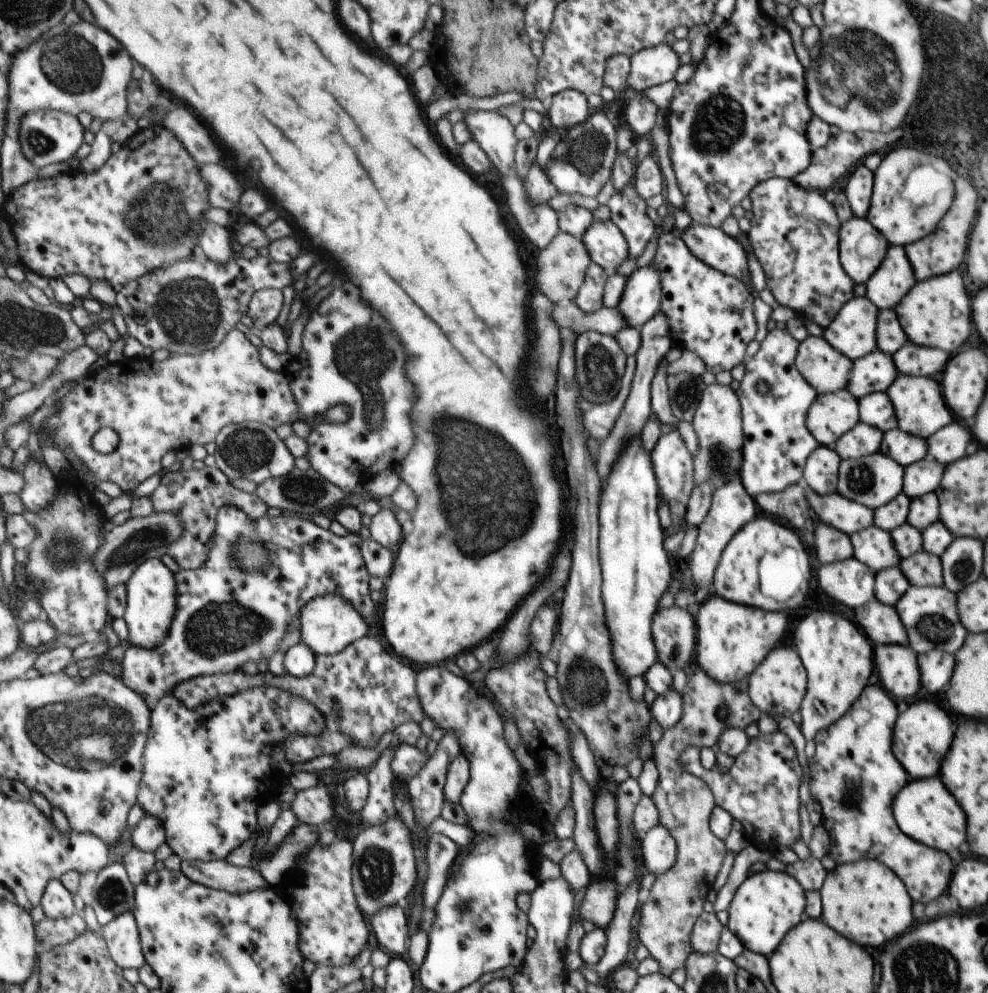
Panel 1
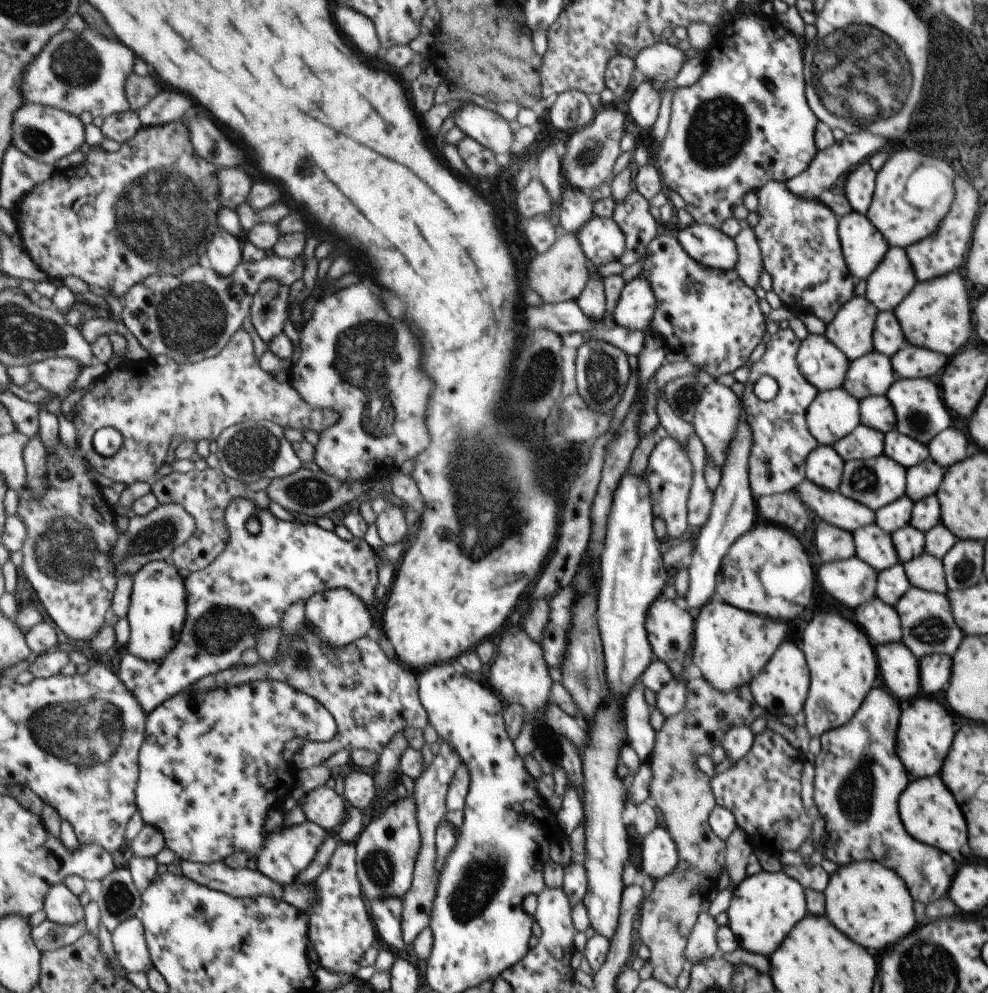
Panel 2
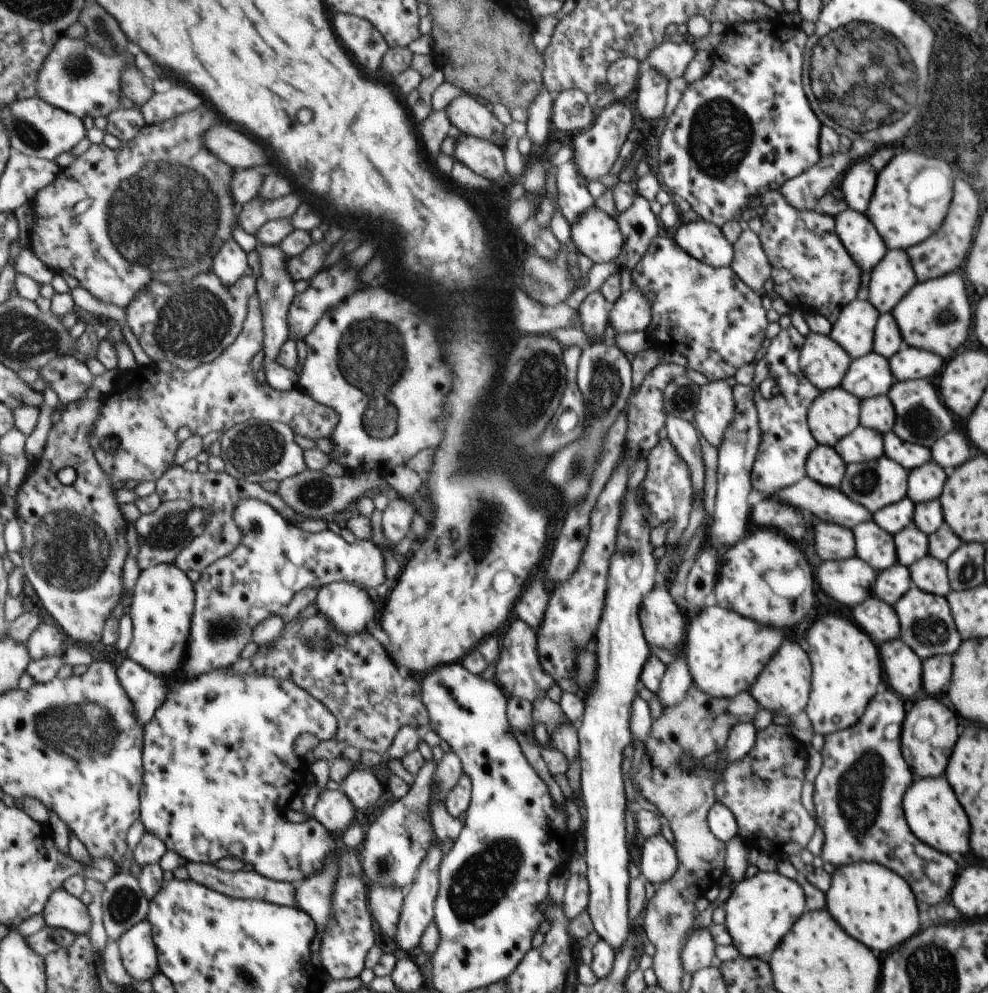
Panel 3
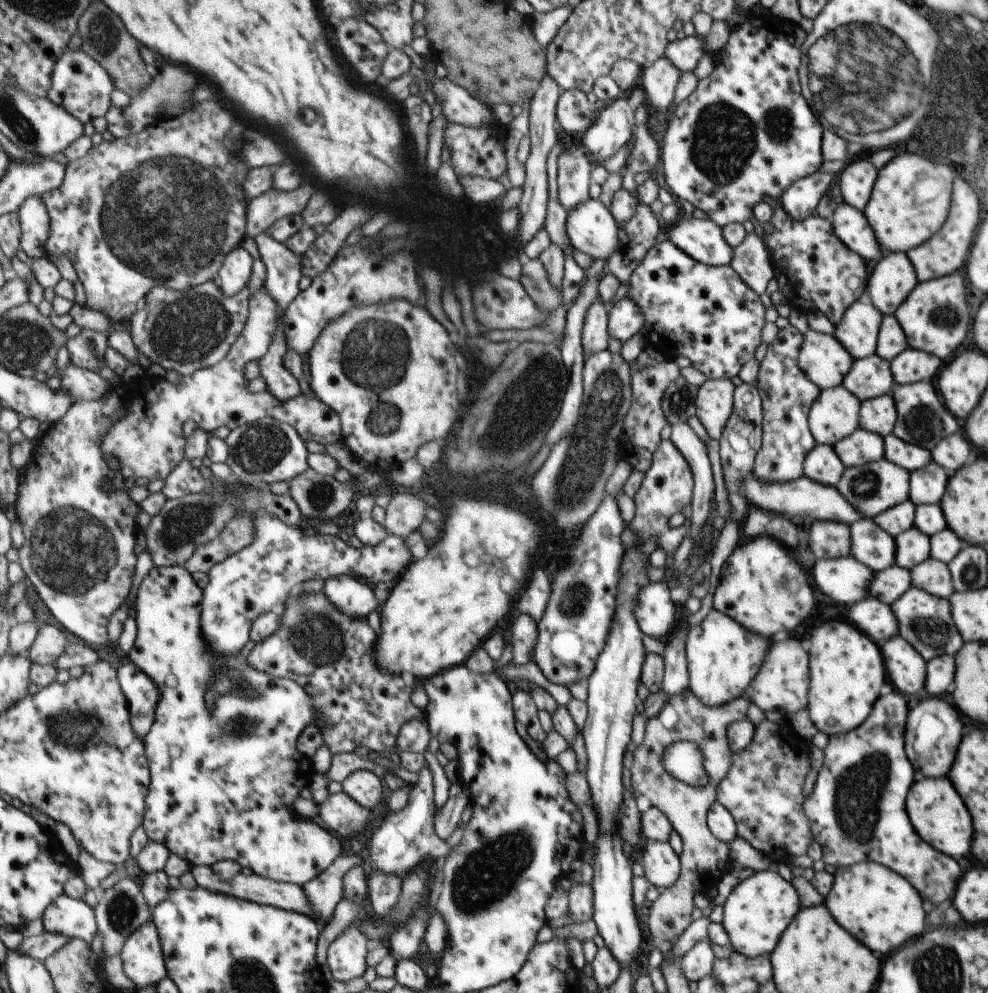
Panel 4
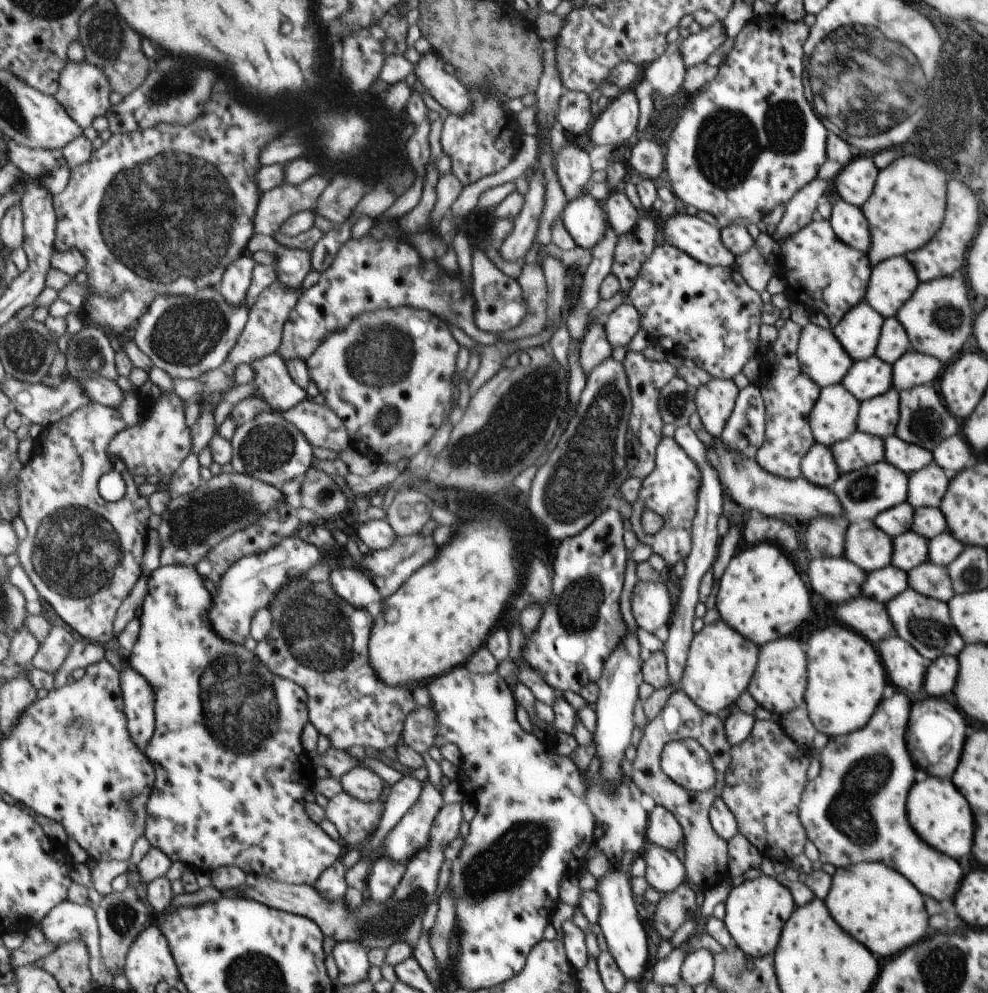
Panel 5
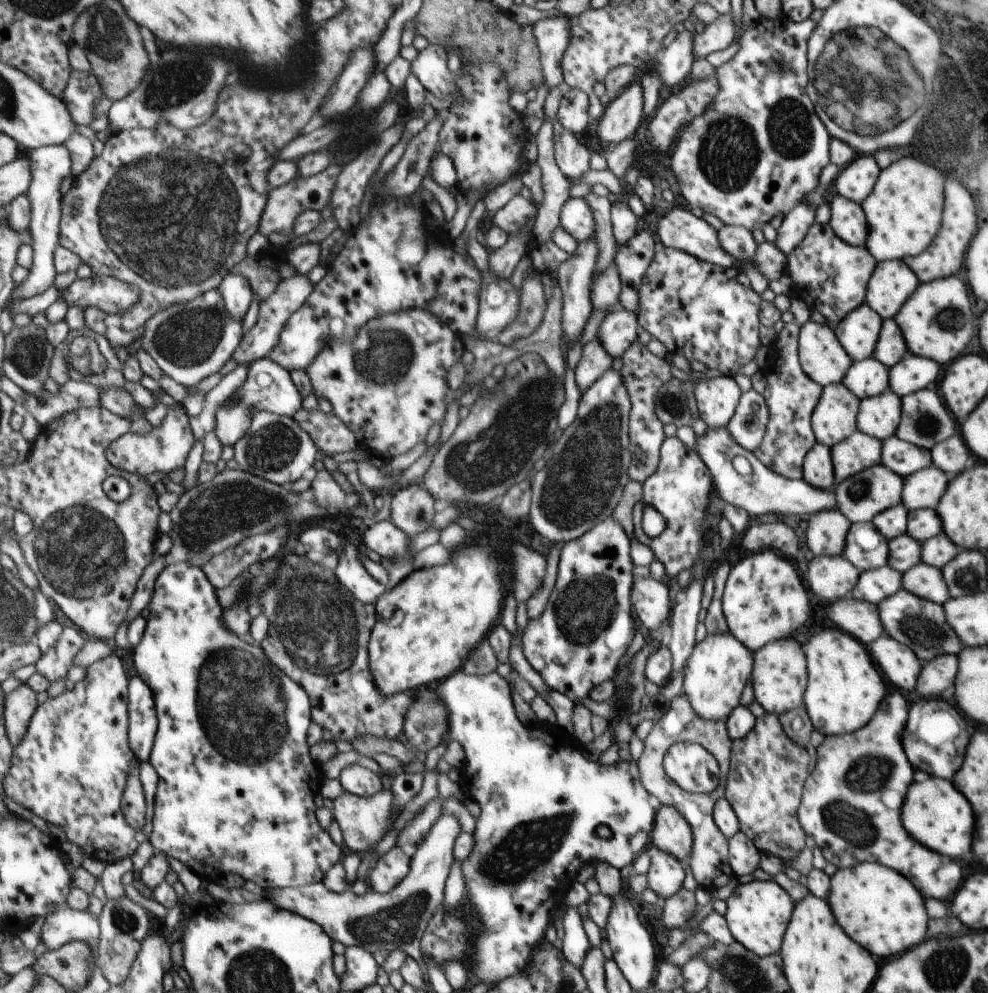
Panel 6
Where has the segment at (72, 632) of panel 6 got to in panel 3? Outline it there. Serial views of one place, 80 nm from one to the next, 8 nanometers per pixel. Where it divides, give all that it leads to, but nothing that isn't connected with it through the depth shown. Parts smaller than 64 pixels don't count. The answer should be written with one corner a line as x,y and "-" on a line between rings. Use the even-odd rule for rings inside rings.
41,623
26,645
33,661
63,656
63,634
53,624

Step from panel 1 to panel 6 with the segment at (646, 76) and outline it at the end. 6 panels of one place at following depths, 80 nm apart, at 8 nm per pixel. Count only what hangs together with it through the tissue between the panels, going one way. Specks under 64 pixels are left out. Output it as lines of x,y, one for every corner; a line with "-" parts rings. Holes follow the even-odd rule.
731,13
717,15
717,18
704,26
701,34
692,36
692,53
694,60
705,57
710,52
727,48
735,39
735,26

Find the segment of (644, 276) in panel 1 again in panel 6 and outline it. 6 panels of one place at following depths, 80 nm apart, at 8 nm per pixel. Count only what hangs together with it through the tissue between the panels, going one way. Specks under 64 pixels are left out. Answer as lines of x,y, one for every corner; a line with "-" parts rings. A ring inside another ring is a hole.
625,309
613,310
601,320
596,338
612,358
621,356
622,352
633,342
639,333
639,321
636,316

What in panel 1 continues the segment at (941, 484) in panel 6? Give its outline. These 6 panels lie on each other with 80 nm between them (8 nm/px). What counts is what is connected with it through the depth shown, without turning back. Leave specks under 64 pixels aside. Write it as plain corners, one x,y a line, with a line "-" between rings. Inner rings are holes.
927,454
911,466
904,467
904,491
910,499
937,492
943,481
944,467

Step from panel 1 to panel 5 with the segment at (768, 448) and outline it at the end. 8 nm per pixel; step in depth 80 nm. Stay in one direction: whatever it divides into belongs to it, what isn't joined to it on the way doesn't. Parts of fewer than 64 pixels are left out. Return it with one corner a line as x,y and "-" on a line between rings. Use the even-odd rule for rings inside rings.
790,319
784,322
777,331
775,340
766,347
760,358
757,382
765,409
764,439
753,457
761,468
784,479
796,479
801,476
800,460
813,444
811,429
807,426
807,414
813,408
819,394
819,385
801,372
796,357
801,330
803,329
800,325

